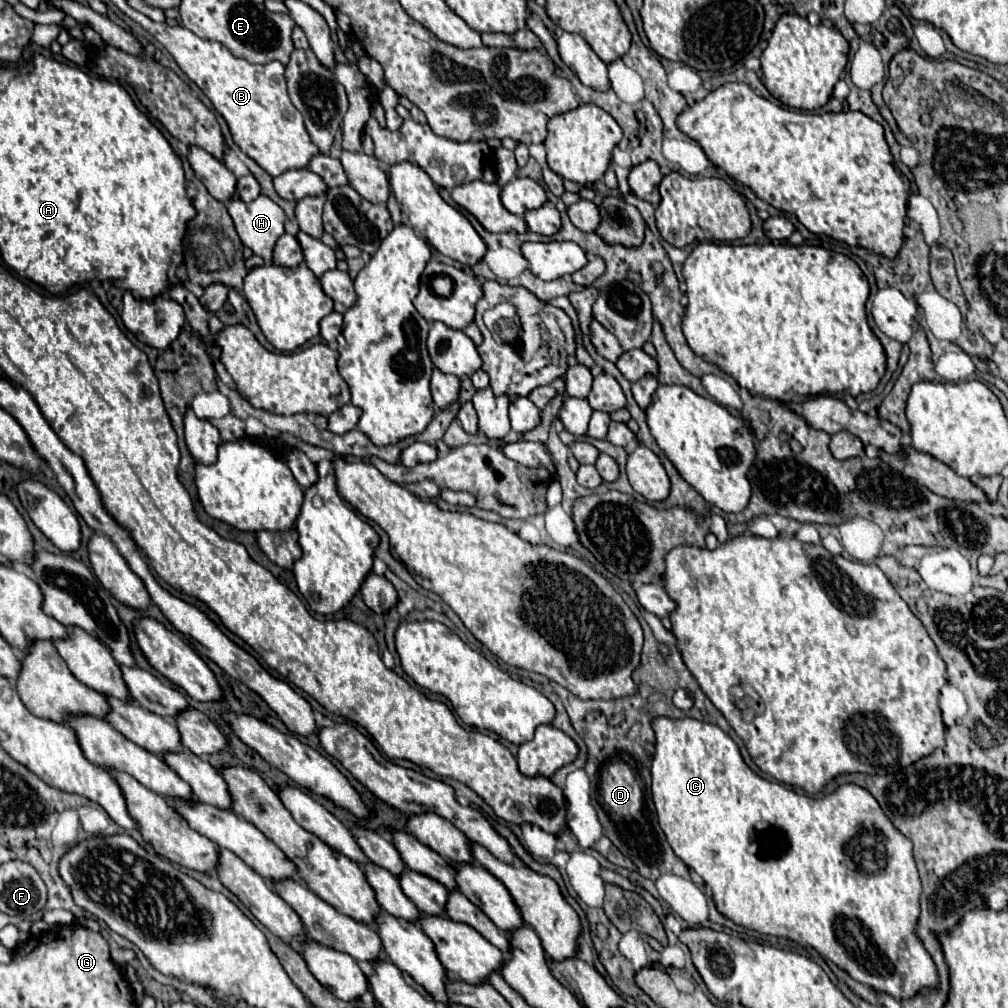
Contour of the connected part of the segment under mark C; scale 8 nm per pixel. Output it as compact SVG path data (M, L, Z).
M658 717L652 723L656 731L656 753L652 761L652 799L656 805L658 821L662 831L666 833L666 839L672 847L672 851L690 867L694 869L710 887L714 903L718 911L726 917L730 917L734 923L774 937L786 937L796 941L802 947L816 949L822 957L830 959L834 965L844 969L852 979L856 979L862 985L872 987L878 993L888 993L896 1001L912 999L922 991L932 991L938 987L938 973L936 965L930 957L930 953L924 949L920 937L916 937L916 921L920 915L918 897L922 893L922 883L918 877L918 869L912 857L912 843L888 821L876 799L858 785L842 785L832 795L826 795L824 799L810 799L806 795L798 795L790 787L784 787L780 783L772 783L768 779L762 779L756 775L742 759L738 745L716 725L696 721L696 719L668 719Z

